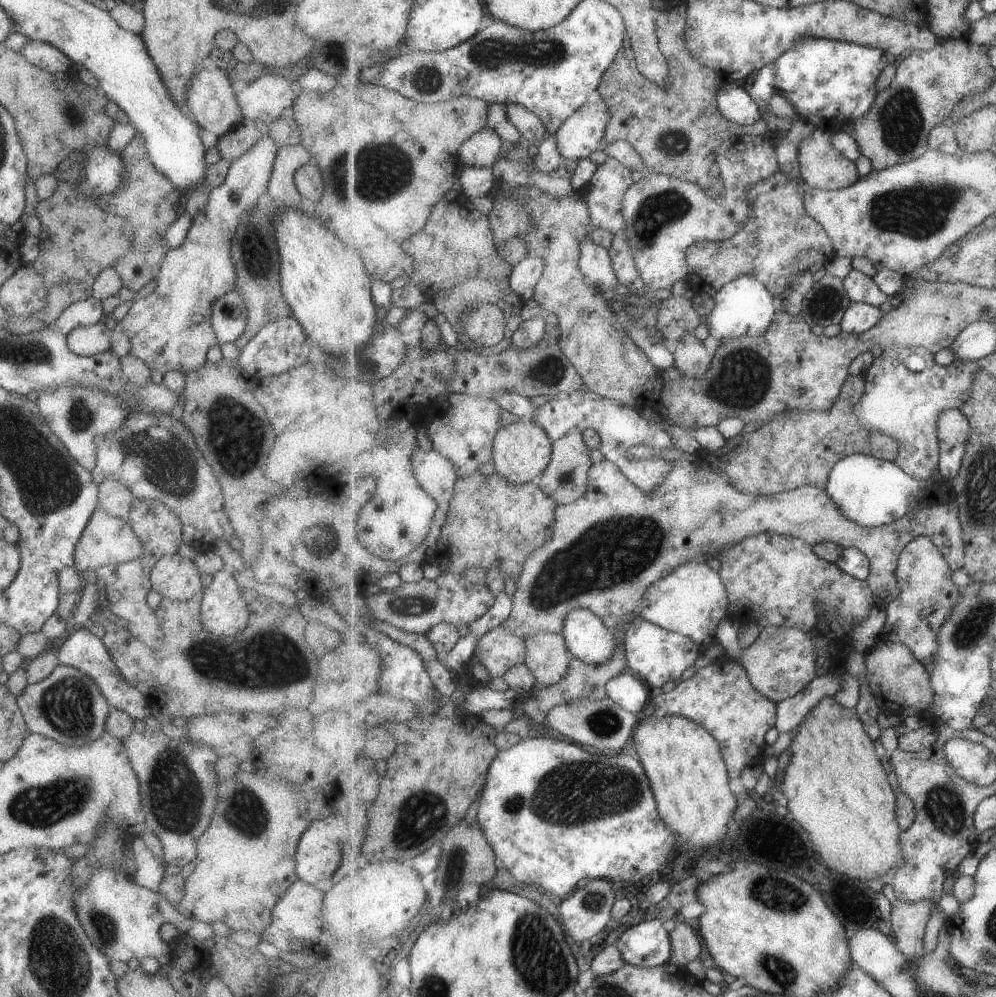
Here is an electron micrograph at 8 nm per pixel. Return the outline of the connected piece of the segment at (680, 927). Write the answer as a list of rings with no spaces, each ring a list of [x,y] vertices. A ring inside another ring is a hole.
[[[676,922],[676,927],[670,932],[673,949],[671,963],[685,968],[701,956],[701,938],[697,932],[687,922]]]

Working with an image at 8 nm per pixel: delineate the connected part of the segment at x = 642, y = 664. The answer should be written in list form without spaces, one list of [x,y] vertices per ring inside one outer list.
[[[641,614],[632,620],[624,632],[624,645],[627,653],[628,670],[642,677],[649,686],[659,688],[671,680],[678,683],[683,672],[694,666],[703,651],[701,644],[695,642],[693,638],[649,622]]]

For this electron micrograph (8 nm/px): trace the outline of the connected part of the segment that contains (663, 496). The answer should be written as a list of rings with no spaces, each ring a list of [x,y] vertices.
[[[701,447],[691,454],[671,448],[658,451],[657,454],[663,460],[673,462],[673,470],[667,474],[665,482],[657,486],[651,494],[643,492],[635,482],[631,482],[623,474],[617,463],[607,458],[591,466],[589,488],[585,496],[579,498],[577,502],[558,505],[553,538],[527,558],[521,576],[515,582],[511,616],[501,626],[505,626],[511,634],[527,640],[529,636],[541,634],[543,630],[563,635],[563,628],[571,610],[579,608],[592,610],[601,618],[613,615],[621,619],[639,610],[643,597],[651,586],[673,574],[679,566],[689,564],[695,559],[715,563],[723,548],[743,542],[745,538],[759,536],[760,532],[801,538],[811,546],[827,541],[845,548],[862,550],[870,558],[871,572],[868,581],[875,597],[875,605],[884,610],[901,596],[897,567],[903,550],[916,538],[922,536],[932,538],[952,570],[959,570],[965,566],[966,542],[963,542],[960,502],[933,503],[921,510],[905,514],[899,520],[871,528],[861,526],[859,522],[847,518],[847,515],[843,514],[839,506],[833,502],[833,498],[819,487],[805,485],[785,494],[744,498],[744,495],[733,487],[725,472],[721,473],[719,470],[709,472],[701,468],[703,462],[709,458],[709,454],[715,452]]]

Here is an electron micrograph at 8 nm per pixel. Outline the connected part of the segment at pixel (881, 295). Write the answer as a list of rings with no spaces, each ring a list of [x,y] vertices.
[[[853,269],[844,279],[844,285],[852,302],[867,302],[873,306],[883,306],[889,300],[888,294],[879,288],[875,279],[861,270]]]

